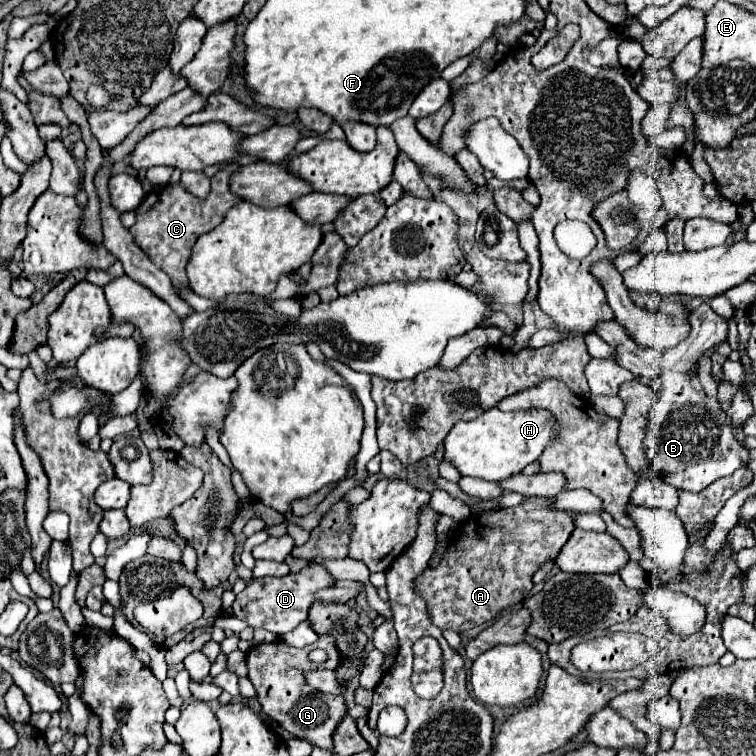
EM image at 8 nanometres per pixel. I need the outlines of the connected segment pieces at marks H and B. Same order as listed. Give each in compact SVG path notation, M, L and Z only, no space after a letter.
M492 408L472 422L458 422L444 438L444 458L450 460L462 476L476 476L490 482L502 482L520 474L524 466L538 460L548 442L556 442L556 422L548 410L502 412Z
M700 304L692 310L690 324L692 332L688 340L662 354L660 378L664 384L664 392L648 414L644 452L650 468L654 472L658 470L668 484L690 492L700 492L714 480L730 476L734 470L746 466L748 450L738 440L734 440L730 424L726 424L726 412L722 410L720 402L716 398L696 392L686 376L686 372L706 348L726 340L728 324L709 304Z

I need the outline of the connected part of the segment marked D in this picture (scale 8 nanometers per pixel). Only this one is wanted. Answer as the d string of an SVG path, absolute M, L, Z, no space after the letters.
M318 562L308 564L300 572L290 572L282 578L254 578L240 594L236 594L236 600L232 604L236 618L244 620L252 628L264 628L278 636L286 634L288 630L294 630L306 616L308 608L312 604L312 594L320 588L334 586L338 580Z

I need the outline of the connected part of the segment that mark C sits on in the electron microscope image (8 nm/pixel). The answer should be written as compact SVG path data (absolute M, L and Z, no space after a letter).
M232 162L224 166L220 172L216 172L212 178L210 194L206 198L196 198L194 194L188 194L188 190L184 190L184 184L178 182L154 188L136 208L136 224L130 228L130 234L134 242L144 250L144 254L170 276L172 286L176 290L180 290L182 286L190 288L186 276L186 264L198 236L214 230L214 226L218 226L224 220L226 212L234 204L238 204L240 198L236 198L232 190L228 190L228 182L238 168L240 164Z

